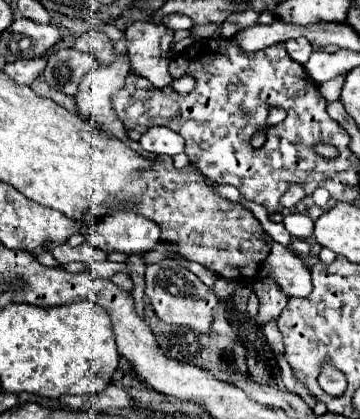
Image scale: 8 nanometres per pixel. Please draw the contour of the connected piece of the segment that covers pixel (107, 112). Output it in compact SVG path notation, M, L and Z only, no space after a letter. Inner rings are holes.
M119 56L119 60L113 62L111 66L97 66L95 70L91 70L91 72L85 76L85 80L83 80L81 86L79 86L79 92L77 92L77 96L75 96L77 110L79 110L79 114L81 114L83 118L87 118L87 120L91 120L93 124L97 124L99 130L103 130L105 134L109 134L109 136L113 136L113 138L125 142L125 144L127 144L131 150L135 150L139 156L149 156L149 154L141 148L141 144L139 144L137 140L131 140L131 138L127 136L127 128L121 124L121 120L117 120L117 114L113 112L111 98L113 98L117 92L121 92L121 88L124 88L124 84L125 60L123 60L121 56Z

